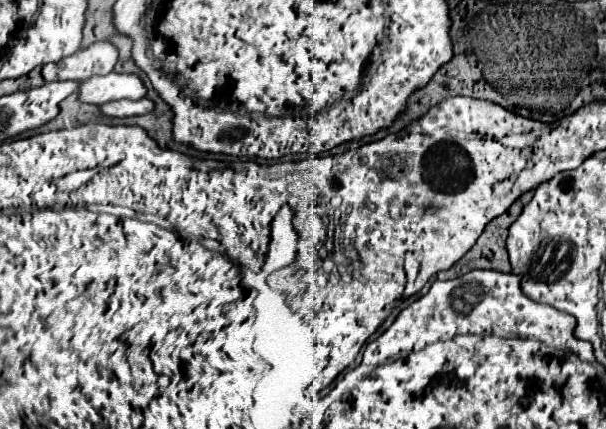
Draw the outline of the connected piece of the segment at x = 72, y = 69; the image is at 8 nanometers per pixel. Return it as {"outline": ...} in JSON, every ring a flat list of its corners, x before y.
{"outline":[[99,41,91,43,87,49,81,49,79,53,67,59,61,59,59,63,47,63,43,67,43,77,45,81,55,81,55,79,85,81,95,75,111,73,117,59,119,59,117,47,111,41]]}

